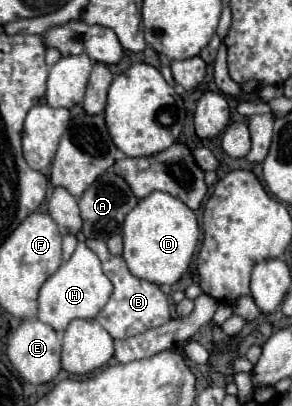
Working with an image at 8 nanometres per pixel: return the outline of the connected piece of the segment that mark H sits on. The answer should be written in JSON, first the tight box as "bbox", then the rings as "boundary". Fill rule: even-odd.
{"bbox":[37,244,113,334],"boundary":[[[79,244],[73,256],[59,266],[59,270],[47,278],[39,290],[39,312],[37,318],[49,324],[57,334],[63,334],[67,324],[75,318],[95,318],[107,304],[113,292],[113,284],[101,270],[101,262],[85,244]]]}

